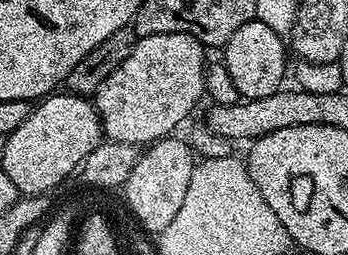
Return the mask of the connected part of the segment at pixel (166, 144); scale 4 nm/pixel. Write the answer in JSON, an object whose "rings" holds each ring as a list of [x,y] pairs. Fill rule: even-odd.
{"rings":[[[178,136],[160,138],[152,143],[149,150],[138,157],[135,168],[131,168],[131,176],[127,176],[123,193],[129,210],[134,214],[136,225],[150,235],[160,235],[167,228],[169,218],[179,213],[183,205],[183,196],[187,196],[187,184],[191,184],[191,176],[195,165],[193,150]]]}

